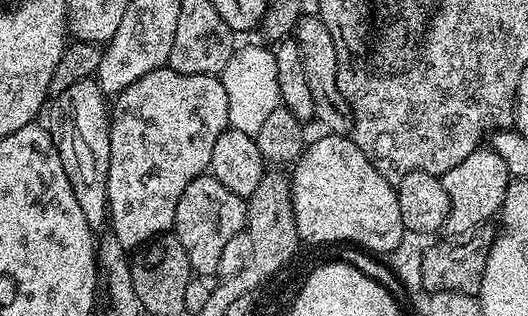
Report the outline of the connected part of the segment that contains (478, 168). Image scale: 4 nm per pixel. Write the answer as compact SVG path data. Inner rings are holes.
M490 146L474 149L470 158L462 158L458 166L443 173L442 179L450 196L450 214L443 231L452 238L467 236L480 224L489 223L499 213L510 183L506 162Z

